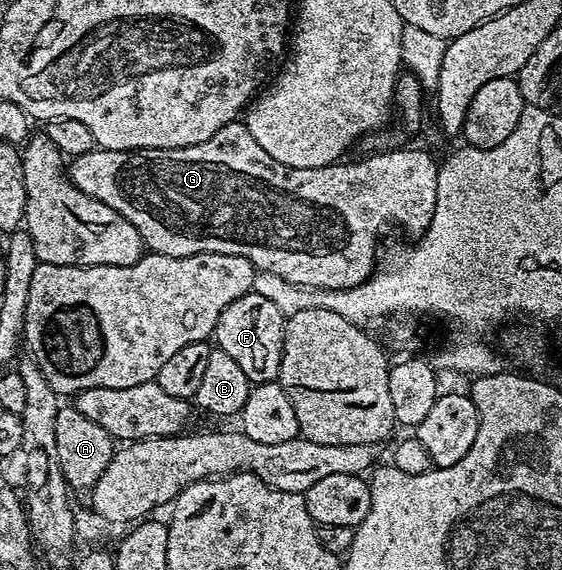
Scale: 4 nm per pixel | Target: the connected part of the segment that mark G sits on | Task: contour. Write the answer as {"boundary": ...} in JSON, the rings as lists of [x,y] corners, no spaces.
{"boundary":[[[234,121],[223,125],[223,129],[219,129],[219,133],[215,133],[215,137],[207,137],[207,141],[199,141],[199,145],[187,145],[175,149],[139,149],[138,151],[94,149],[76,156],[68,164],[67,174],[76,187],[83,189],[83,193],[87,193],[89,197],[95,197],[95,201],[103,201],[103,205],[111,205],[111,209],[115,209],[115,213],[127,217],[127,221],[131,221],[131,225],[135,225],[135,229],[139,229],[141,240],[145,242],[146,248],[150,252],[171,257],[191,257],[195,253],[223,253],[235,257],[247,257],[257,271],[275,273],[275,277],[283,277],[283,281],[287,281],[294,287],[346,291],[348,288],[345,285],[345,259],[341,259],[341,255],[345,255],[345,251],[341,251],[341,243],[345,243],[345,239],[349,239],[349,231],[353,231],[353,227],[349,227],[349,223],[357,223],[357,219],[353,219],[353,215],[361,215],[361,219],[369,219],[369,215],[373,215],[373,219],[377,219],[377,215],[381,215],[381,219],[385,219],[385,211],[393,211],[393,207],[397,207],[397,203],[405,203],[405,179],[397,179],[397,171],[393,171],[393,167],[389,167],[389,163],[393,163],[393,159],[405,159],[405,155],[390,155],[386,149],[366,154],[365,157],[369,163],[364,163],[362,158],[358,158],[353,163],[338,161],[315,169],[295,169],[275,161],[271,157],[271,153],[265,152],[259,146],[259,141],[255,141],[255,137],[251,137],[244,122]]]}

